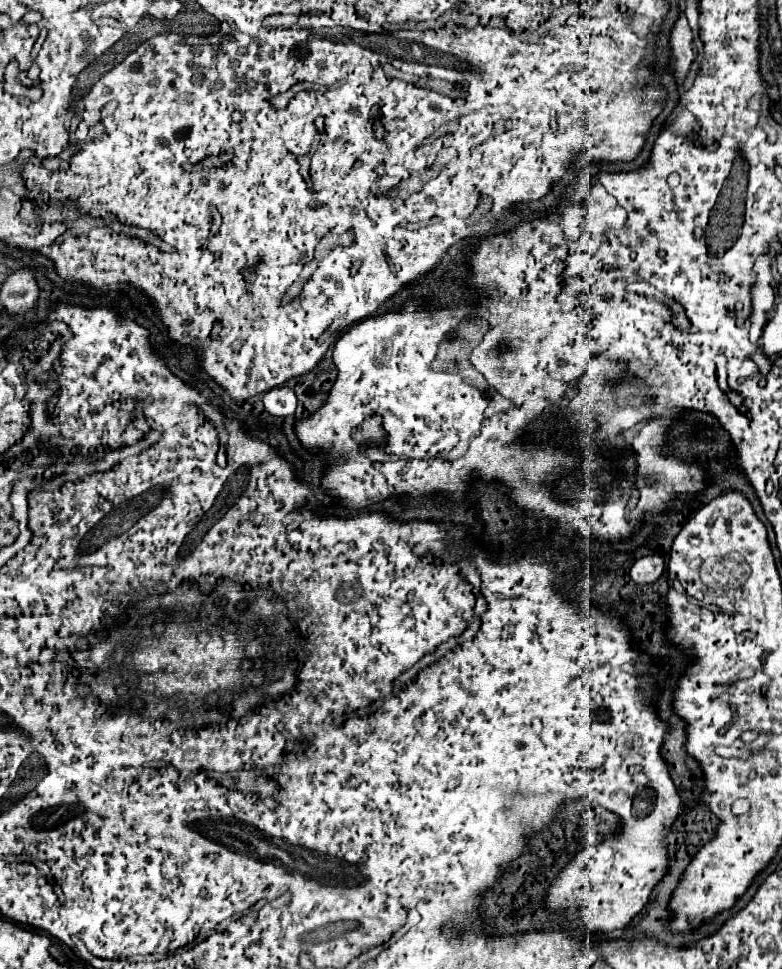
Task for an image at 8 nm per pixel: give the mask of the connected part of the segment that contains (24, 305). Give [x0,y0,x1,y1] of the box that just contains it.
[1,270,39,320]

